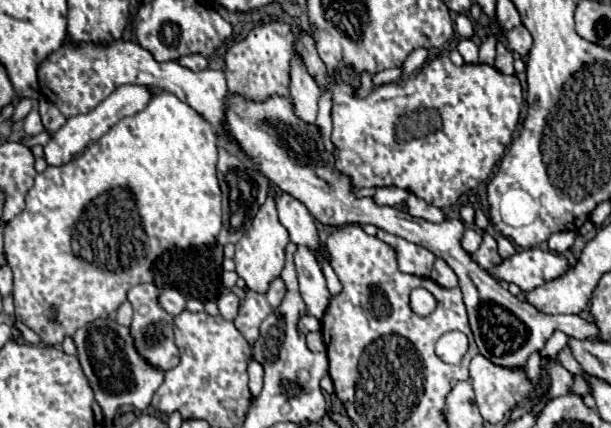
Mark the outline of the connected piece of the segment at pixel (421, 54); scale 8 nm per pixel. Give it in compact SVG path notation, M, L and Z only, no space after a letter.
M416 48L416 50L412 50L412 54L406 58L406 62L404 62L404 76L408 76L408 74L412 74L414 70L418 70L424 62L426 62L426 58L428 58L428 54L430 54L430 50L426 50L426 48Z

